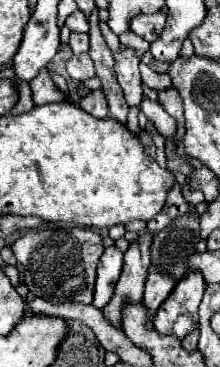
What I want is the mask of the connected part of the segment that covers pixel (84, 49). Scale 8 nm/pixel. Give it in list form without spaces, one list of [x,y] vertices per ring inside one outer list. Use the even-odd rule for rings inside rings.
[[[72,33],[70,35],[70,49],[74,51],[74,55],[88,53],[88,47],[90,47],[88,33]]]

